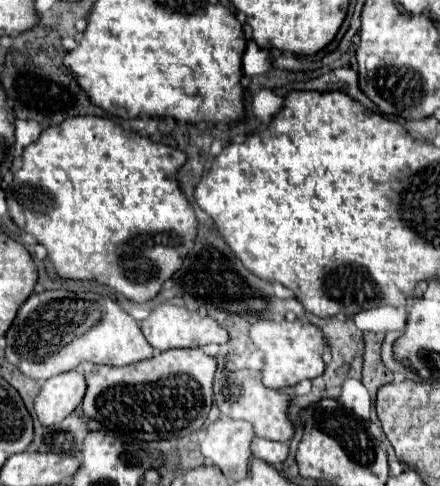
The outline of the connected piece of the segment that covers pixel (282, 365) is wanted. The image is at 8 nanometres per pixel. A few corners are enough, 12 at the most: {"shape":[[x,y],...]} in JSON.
{"shape":[[259,320],[263,384],[285,390],[323,374],[323,332],[307,320]]}

